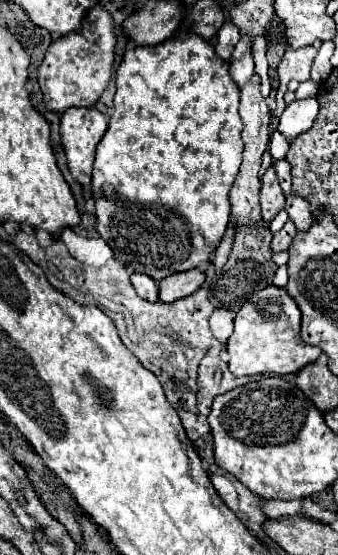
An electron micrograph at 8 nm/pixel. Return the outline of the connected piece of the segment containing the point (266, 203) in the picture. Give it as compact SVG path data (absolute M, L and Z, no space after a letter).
M269 166L263 176L259 196L261 196L261 202L259 202L261 204L261 218L265 224L269 224L277 216L277 212L285 208L285 196L281 192L281 186L279 186L273 166Z

